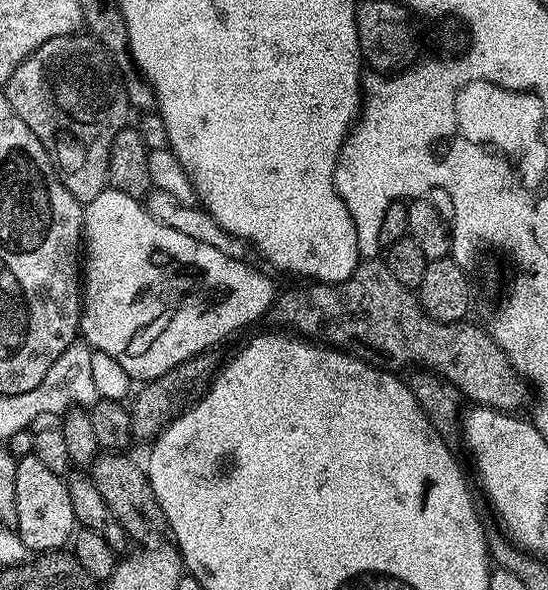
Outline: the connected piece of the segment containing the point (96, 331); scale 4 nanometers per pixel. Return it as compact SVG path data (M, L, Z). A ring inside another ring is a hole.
M110 186L104 188L101 194L97 194L97 198L86 201L83 210L82 243L85 245L85 267L81 272L81 311L79 313L79 331L82 339L86 340L94 351L109 354L109 358L117 361L121 370L131 375L132 381L135 382L156 380L181 362L191 360L194 356L210 353L211 347L221 343L226 336L249 327L254 320L261 319L266 312L268 315L277 300L274 282L261 269L247 264L246 259L238 260L217 250L217 246L209 246L209 242L197 242L197 238L189 238L189 234L181 234L178 230L169 230L169 226L161 226L161 222L157 222L157 218L150 216L146 207L136 197L119 192Z

